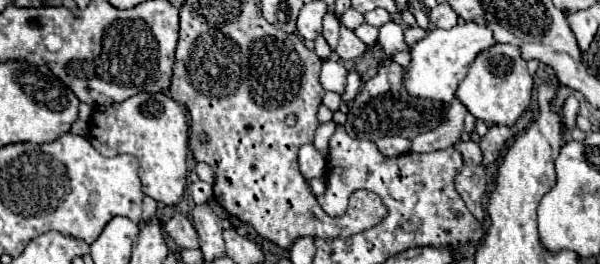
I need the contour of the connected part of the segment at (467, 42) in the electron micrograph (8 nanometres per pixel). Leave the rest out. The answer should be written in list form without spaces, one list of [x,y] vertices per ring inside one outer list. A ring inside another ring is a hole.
[[[462,23],[448,29],[432,29],[428,31],[428,35],[424,39],[420,39],[418,43],[414,43],[410,47],[410,65],[404,69],[404,79],[402,85],[404,89],[412,95],[412,97],[420,97],[420,99],[432,99],[432,101],[440,101],[442,105],[450,105],[454,101],[454,93],[460,85],[460,81],[466,77],[470,63],[474,61],[474,57],[492,47],[496,41],[492,37],[492,31],[484,25],[476,25],[476,23]]]

